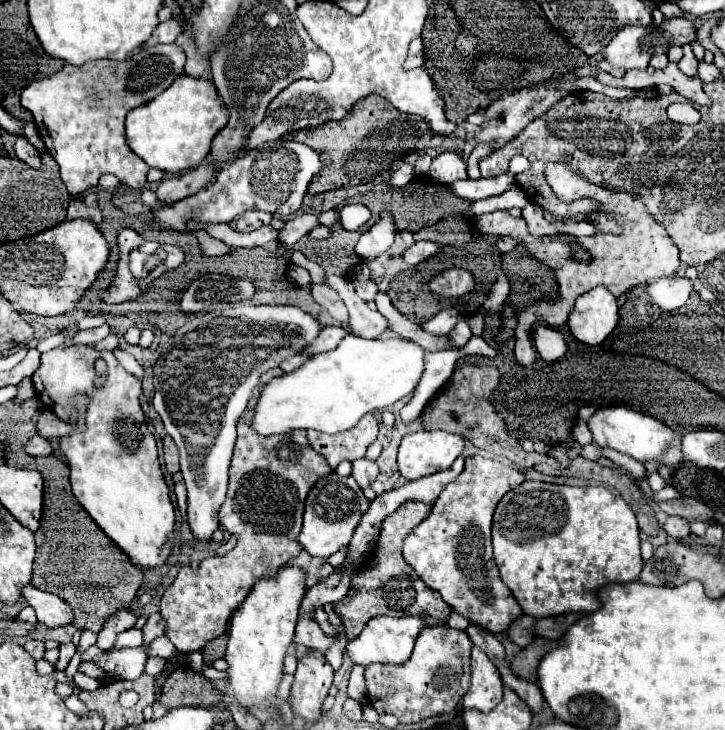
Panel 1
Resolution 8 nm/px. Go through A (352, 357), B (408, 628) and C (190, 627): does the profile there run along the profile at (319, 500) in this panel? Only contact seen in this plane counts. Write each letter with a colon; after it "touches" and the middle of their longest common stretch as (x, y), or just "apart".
A: apart
B: apart
C: touches (304, 509)

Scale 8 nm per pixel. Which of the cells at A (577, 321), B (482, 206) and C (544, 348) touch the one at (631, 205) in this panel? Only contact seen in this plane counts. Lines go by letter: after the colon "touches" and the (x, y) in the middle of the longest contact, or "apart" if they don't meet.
A: touches (588, 291)
B: touches (487, 212)
C: touches (534, 331)

